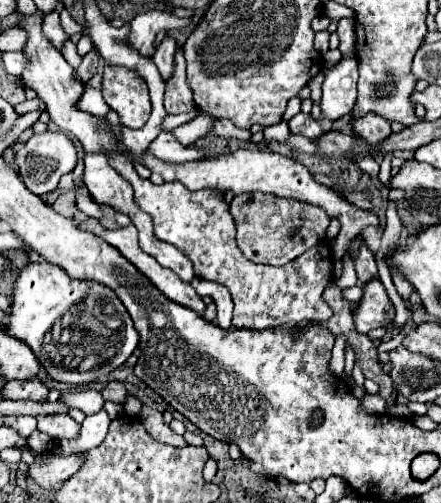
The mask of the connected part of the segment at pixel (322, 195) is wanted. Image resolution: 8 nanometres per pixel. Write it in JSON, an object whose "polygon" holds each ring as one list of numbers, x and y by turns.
{"polygon":[[237,150,237,152,227,154,227,156,215,156,215,158,175,164,175,162,163,162,163,160,159,160,159,158,155,158,153,154,147,152,147,154,141,156,141,164,147,166,151,172,159,172,167,180,179,180,189,190,199,190,199,188,211,186,211,188,219,188,223,192,233,190,233,194,269,192,269,194,275,194,275,196,295,198,295,200,301,200,301,202,323,206,323,210,327,210,329,216,337,216,339,222,341,222,341,232,339,232,339,236,335,240,335,246,333,246,335,254,345,254,345,248,349,246,351,238,357,236,365,226,377,226,379,224,379,218,375,214,349,204,333,188,317,184,315,178,311,176,311,172,305,166,301,166,299,162,295,162,291,158,285,158,281,154,271,154,271,152,261,152,261,150,255,150,255,152]]}

